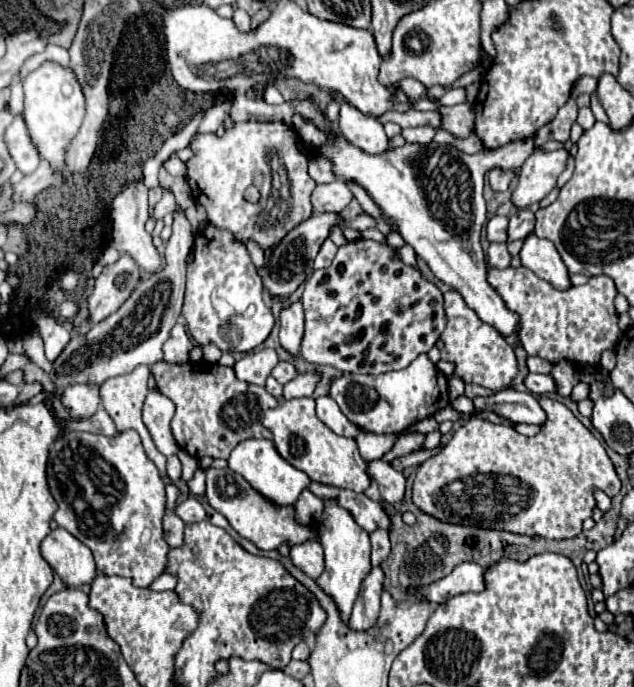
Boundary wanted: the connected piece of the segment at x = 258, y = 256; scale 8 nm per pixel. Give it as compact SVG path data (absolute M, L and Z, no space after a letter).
M245 242L247 244L247 250L249 250L249 254L251 254L251 258L253 258L253 264L257 266L257 268L263 268L263 264L265 264L265 256L263 256L263 250L255 244L255 242Z

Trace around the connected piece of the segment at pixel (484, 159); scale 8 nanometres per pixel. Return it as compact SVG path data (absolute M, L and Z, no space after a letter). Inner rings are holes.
M329 134L329 142L321 146L317 154L333 160L333 170L339 178L361 184L381 210L399 226L405 242L427 262L431 272L441 282L457 290L483 322L497 328L503 336L509 336L517 332L519 316L509 312L501 296L489 286L485 256L479 242L481 228L487 220L483 178L485 172L495 166L509 166L509 170L517 172L533 150L535 144L529 138L501 146L499 150L481 150L473 156L437 142L431 142L429 146L405 144L403 148L369 156L345 142L341 136ZM433 152L437 152L437 162L431 160Z

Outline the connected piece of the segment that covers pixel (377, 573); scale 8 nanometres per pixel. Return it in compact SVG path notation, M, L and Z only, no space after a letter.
M371 568L367 578L363 580L363 586L359 590L359 598L353 606L349 626L355 630L367 630L369 626L375 624L377 612L379 612L379 598L383 592L383 570L381 568Z

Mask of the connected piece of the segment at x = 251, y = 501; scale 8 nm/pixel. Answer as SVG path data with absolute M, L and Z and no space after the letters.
M207 468L207 488L205 488L205 500L209 506L213 506L219 514L223 514L229 524L239 532L239 536L249 538L255 542L261 550L273 550L279 548L281 542L289 542L291 546L301 544L309 538L317 538L317 530L311 526L299 526L293 518L293 508L277 508L271 502L267 502L261 494L257 494L243 476L235 474L231 468Z

